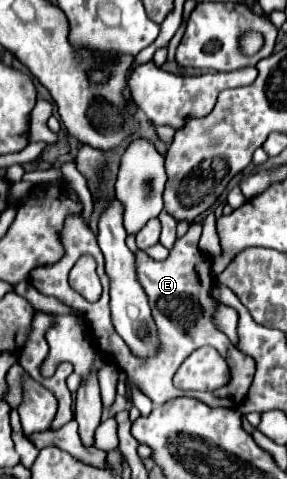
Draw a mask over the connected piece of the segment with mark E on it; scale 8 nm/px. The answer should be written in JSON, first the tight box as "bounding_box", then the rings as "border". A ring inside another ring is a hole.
{"bounding_box":[29,213,255,407],"border":[[[83,213],[79,215],[69,215],[63,231],[61,231],[61,243],[65,249],[65,255],[61,257],[61,261],[57,261],[57,265],[45,265],[45,267],[37,267],[33,269],[33,273],[29,275],[29,283],[47,297],[55,297],[59,299],[63,305],[71,307],[73,311],[79,313],[79,317],[83,319],[83,323],[87,325],[87,333],[93,335],[93,345],[95,349],[105,357],[107,363],[117,365],[121,371],[125,371],[135,383],[139,383],[139,387],[143,387],[143,393],[153,401],[153,405],[163,405],[165,401],[177,399],[177,397],[195,397],[203,403],[207,403],[209,407],[237,407],[245,395],[247,389],[253,381],[253,373],[255,373],[255,365],[253,365],[253,357],[239,353],[237,349],[233,349],[231,341],[227,339],[227,335],[223,335],[221,331],[217,331],[211,323],[211,313],[215,307],[215,299],[209,295],[209,289],[213,285],[213,273],[211,273],[211,261],[209,257],[205,257],[199,249],[197,249],[197,241],[201,237],[201,223],[193,223],[189,227],[189,231],[179,237],[175,241],[175,245],[169,249],[169,257],[163,261],[153,261],[151,257],[147,257],[145,251],[135,251],[135,265],[137,265],[137,279],[149,299],[151,305],[151,313],[157,325],[157,333],[161,339],[159,351],[153,357],[143,357],[137,363],[137,357],[129,351],[129,347],[121,341],[121,337],[109,329],[107,325],[107,303],[109,303],[109,277],[105,273],[105,263],[103,263],[103,255],[99,251],[95,233],[87,227]],[[81,255],[91,255],[97,261],[97,275],[103,283],[103,295],[99,301],[89,303],[85,301],[71,285],[69,285],[69,271],[71,267],[77,263],[77,259]],[[209,345],[213,349],[219,351],[219,355],[227,361],[229,365],[229,373],[231,379],[225,387],[215,389],[215,391],[179,391],[173,387],[173,375],[179,369],[179,365],[183,363],[185,357],[189,357],[195,349]]]}

